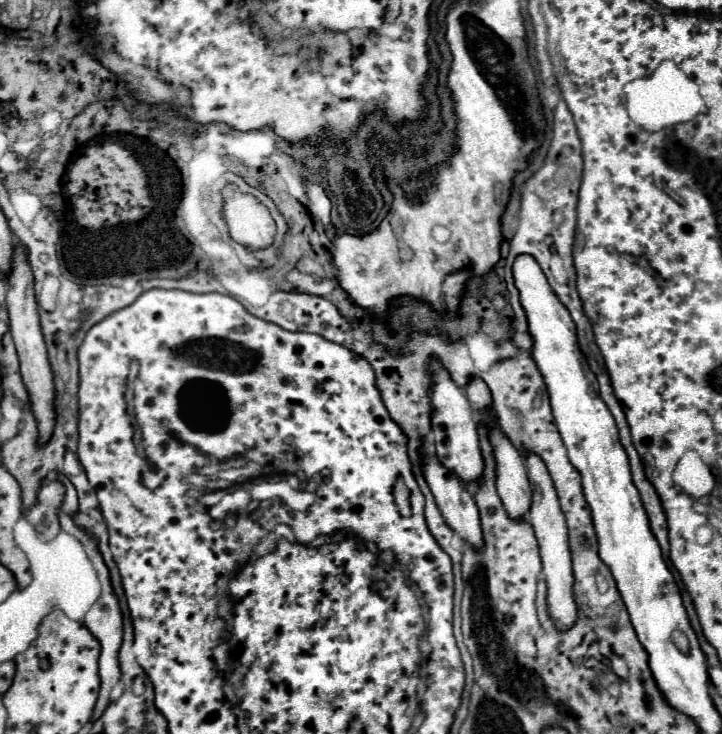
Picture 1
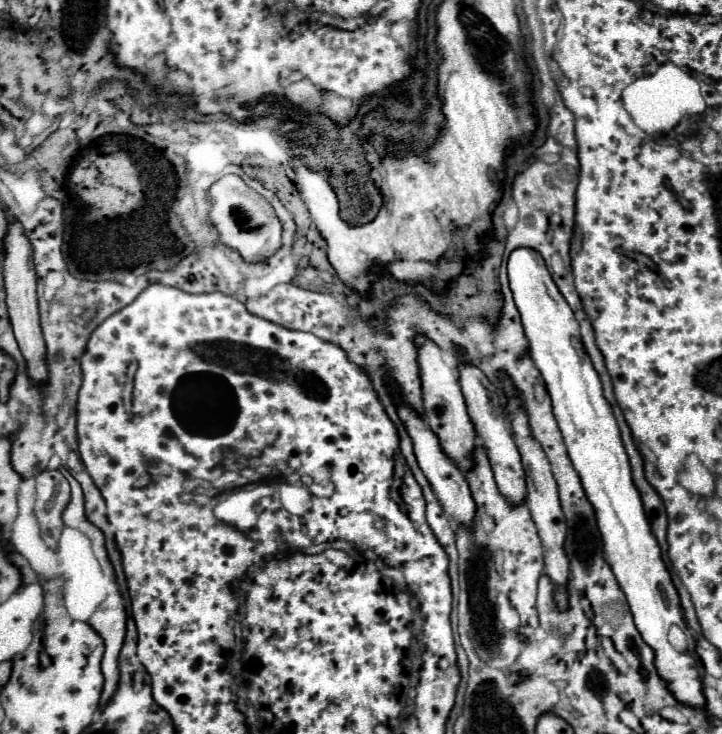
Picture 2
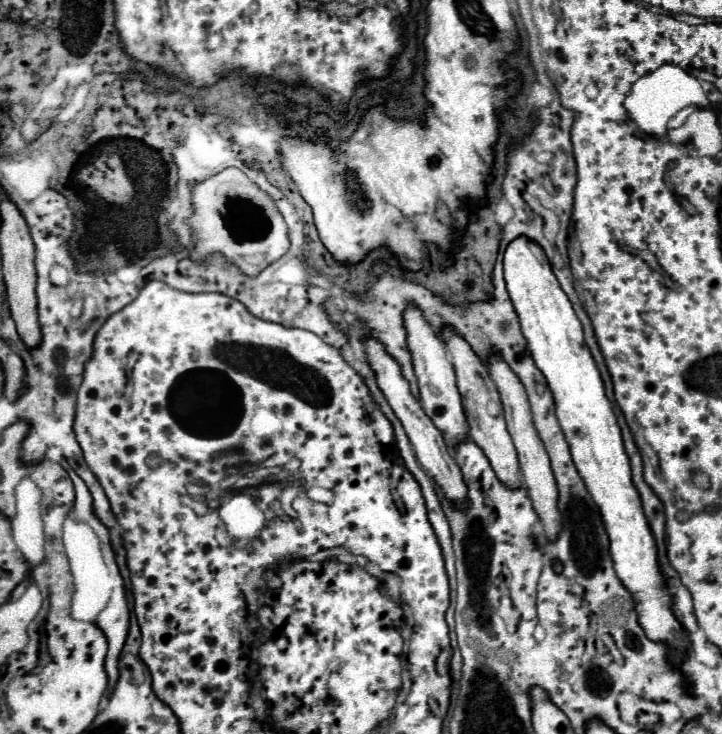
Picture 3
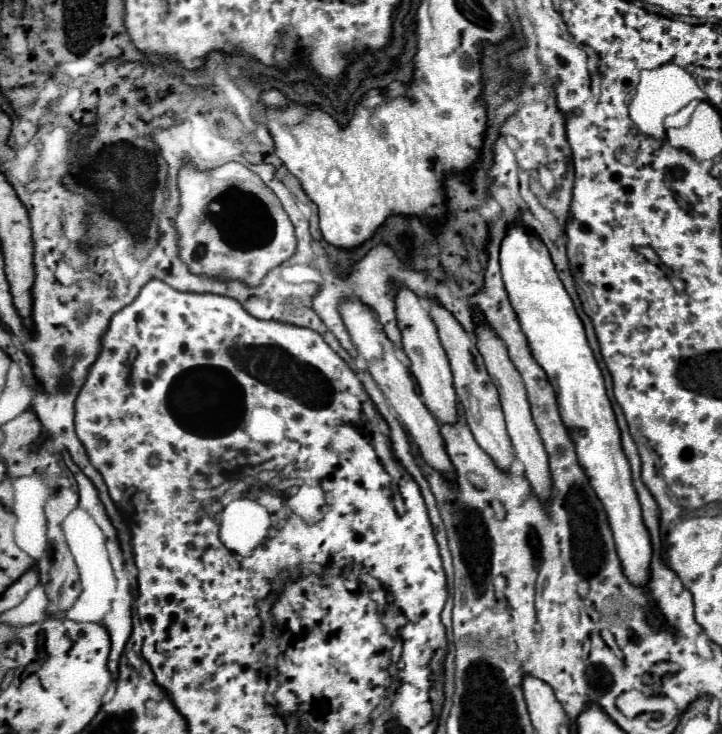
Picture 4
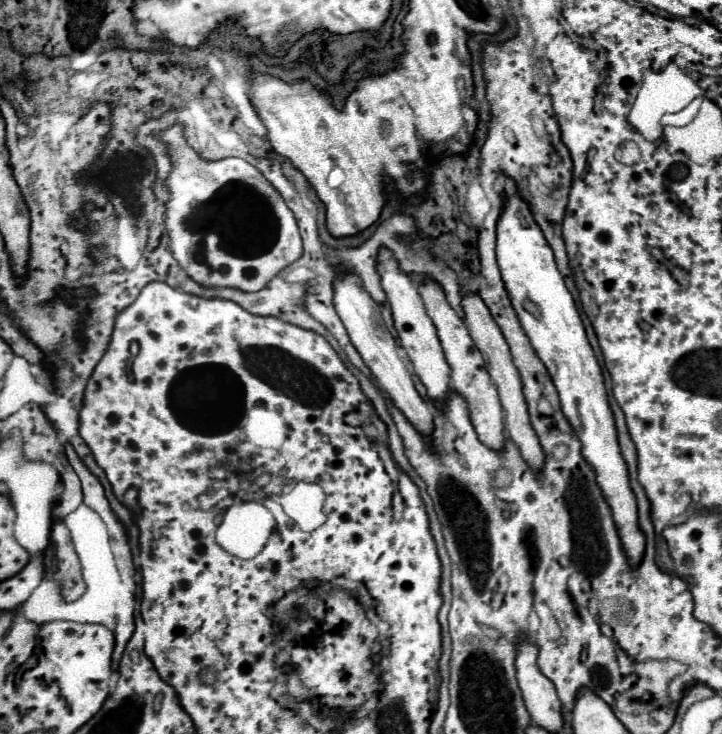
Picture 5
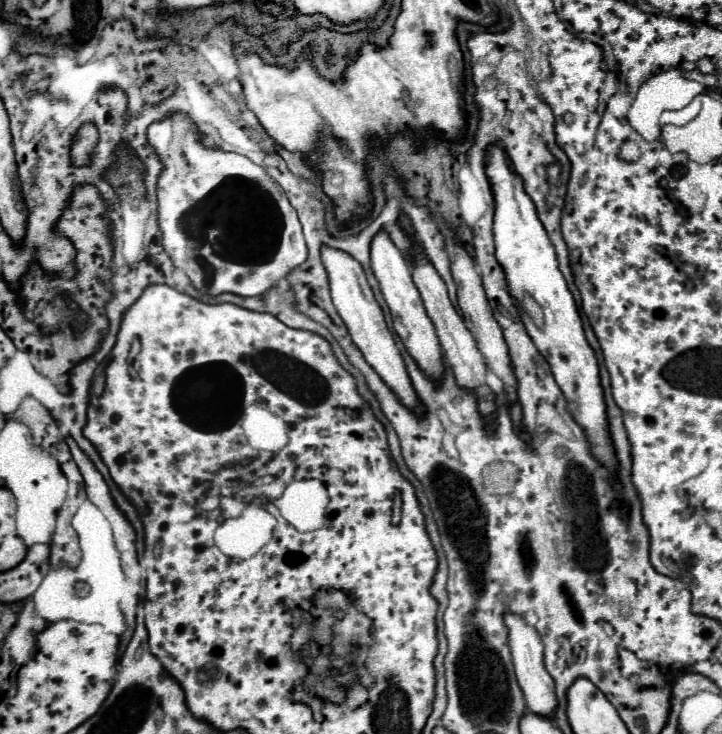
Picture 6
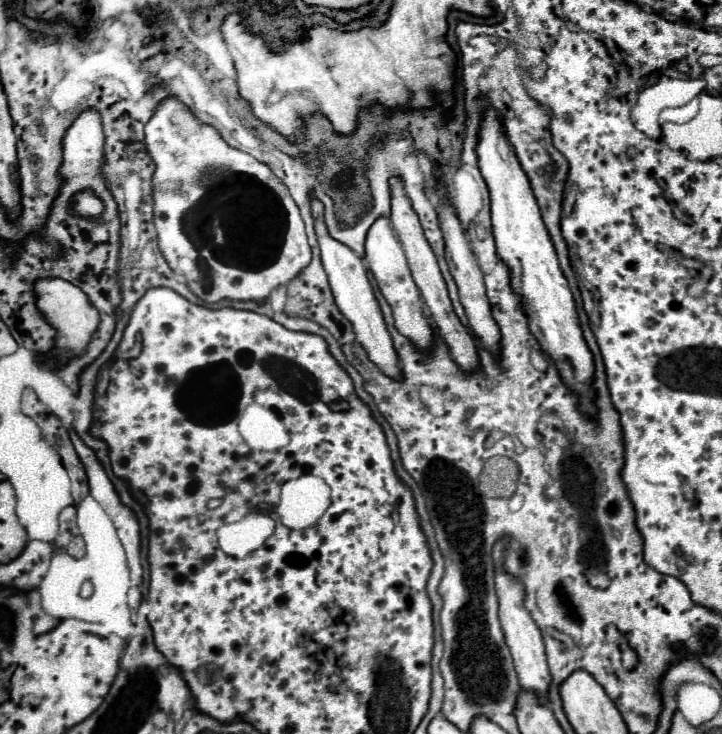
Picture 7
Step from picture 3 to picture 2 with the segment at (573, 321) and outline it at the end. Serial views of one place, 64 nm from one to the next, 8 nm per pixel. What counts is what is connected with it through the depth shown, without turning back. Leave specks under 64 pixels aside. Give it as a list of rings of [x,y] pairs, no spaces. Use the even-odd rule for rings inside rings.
[[[516,248],[508,256],[508,280],[522,316],[524,334],[530,342],[530,356],[544,376],[548,394],[552,396],[554,416],[564,436],[568,456],[582,480],[588,500],[596,510],[596,522],[604,540],[604,558],[610,564],[620,588],[624,590],[634,624],[644,642],[656,652],[658,674],[668,682],[668,688],[678,702],[704,708],[700,684],[700,666],[696,660],[696,644],[686,628],[680,610],[678,592],[660,558],[660,546],[650,530],[642,508],[640,492],[632,482],[628,454],[620,440],[620,430],[608,400],[602,394],[602,382],[592,366],[592,360],[580,338],[580,324],[572,308],[554,284],[544,258],[532,248]],[[670,626],[680,626],[688,636],[688,650],[678,652],[668,642]]]

